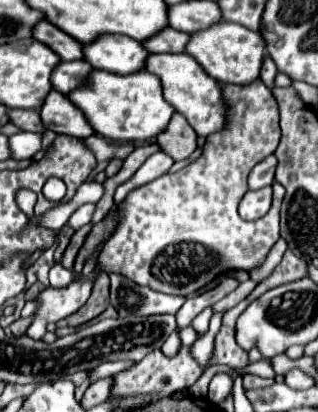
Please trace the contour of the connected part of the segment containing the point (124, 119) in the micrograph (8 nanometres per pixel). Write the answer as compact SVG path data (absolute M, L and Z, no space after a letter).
M90 71L84 85L72 89L66 97L82 109L90 127L112 141L152 141L160 131L166 129L172 113L176 111L168 101L162 99L162 87L158 77L148 71L130 75L116 75L108 71Z

